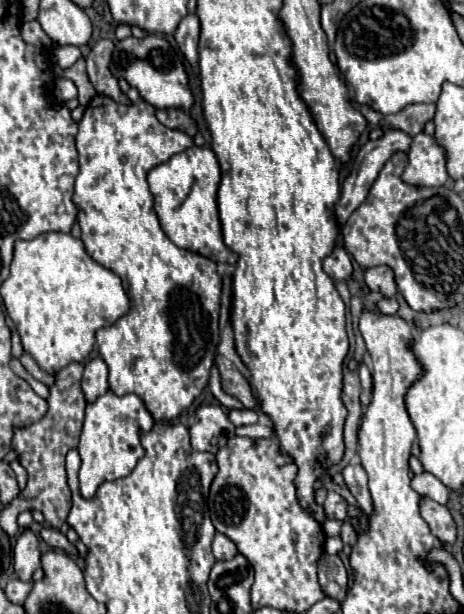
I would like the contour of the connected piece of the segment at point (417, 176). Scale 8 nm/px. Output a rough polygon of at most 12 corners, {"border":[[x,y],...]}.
{"border":[[420,132],[402,176],[414,186],[448,182],[446,154],[434,136]]}

